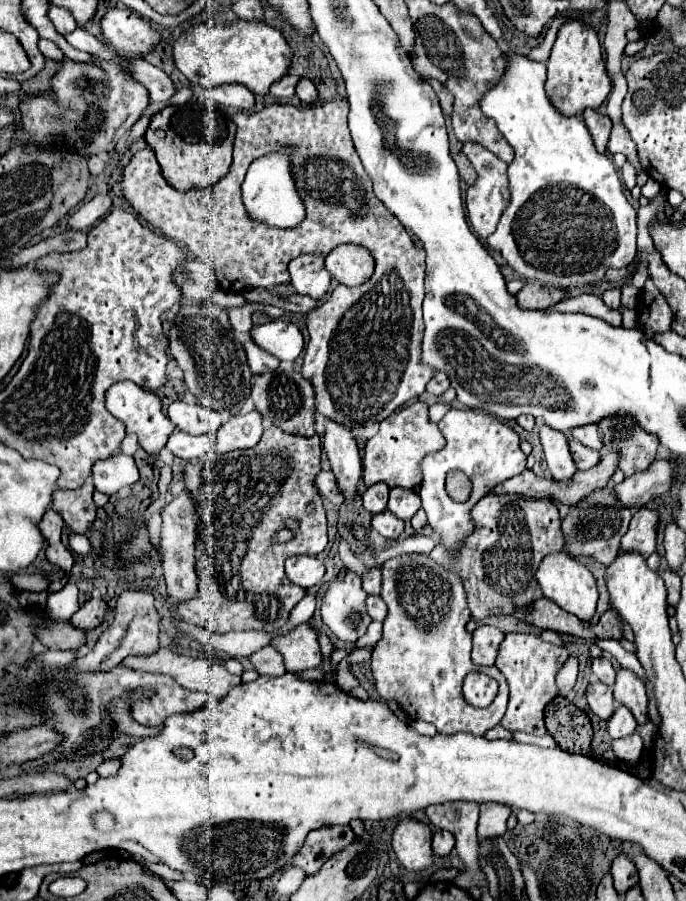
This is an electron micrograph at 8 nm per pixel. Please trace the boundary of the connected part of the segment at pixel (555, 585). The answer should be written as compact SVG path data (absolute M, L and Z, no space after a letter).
M565 550L555 552L555 554L547 554L535 576L537 576L537 582L539 582L545 598L553 600L563 610L575 614L579 620L591 620L599 594L597 594L595 578L587 570L587 566L583 562L579 562L579 558L573 558Z

